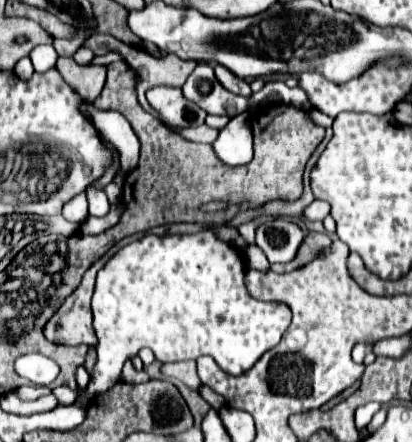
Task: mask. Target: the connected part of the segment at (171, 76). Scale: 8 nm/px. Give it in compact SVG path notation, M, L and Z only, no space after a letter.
M118 43L116 51L126 59L128 65L144 65L144 81L136 81L136 93L138 93L140 105L154 115L156 115L156 111L146 103L144 93L154 85L176 85L176 87L184 85L188 75L198 65L194 61L182 61L176 55L166 55L162 59L154 59L144 49L134 51L134 47L130 47L130 45L122 47L122 43Z

